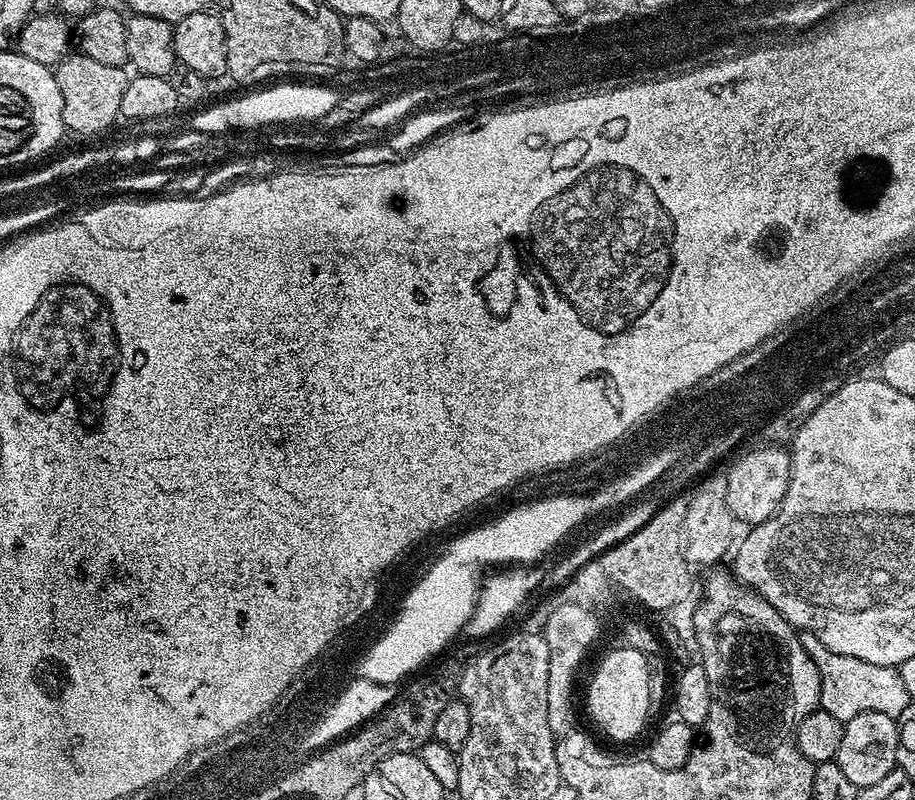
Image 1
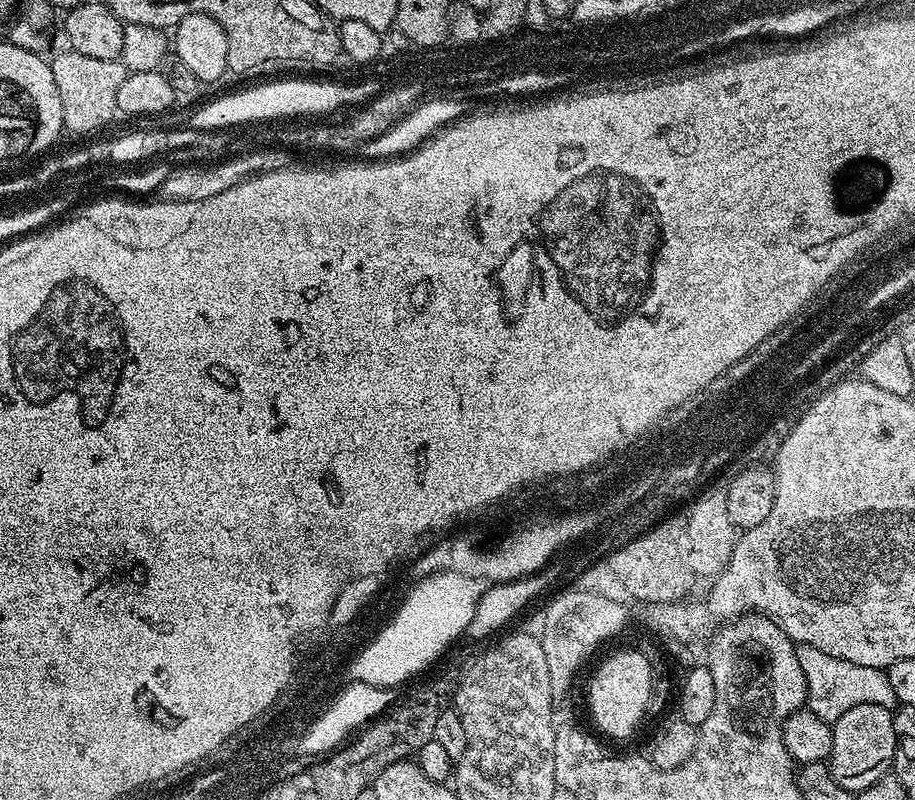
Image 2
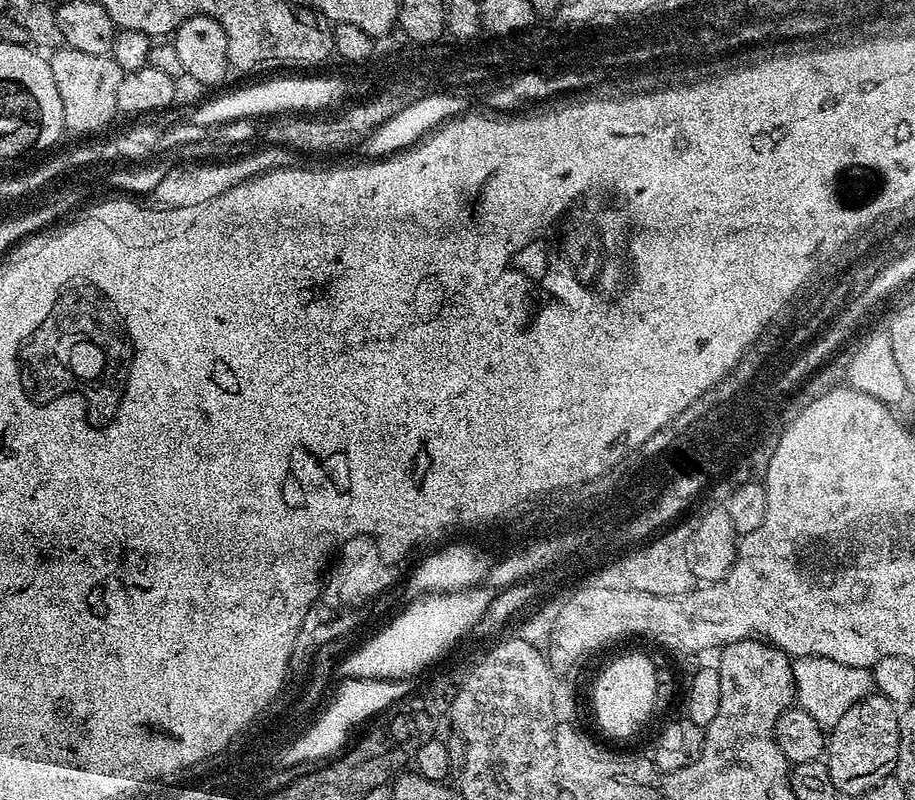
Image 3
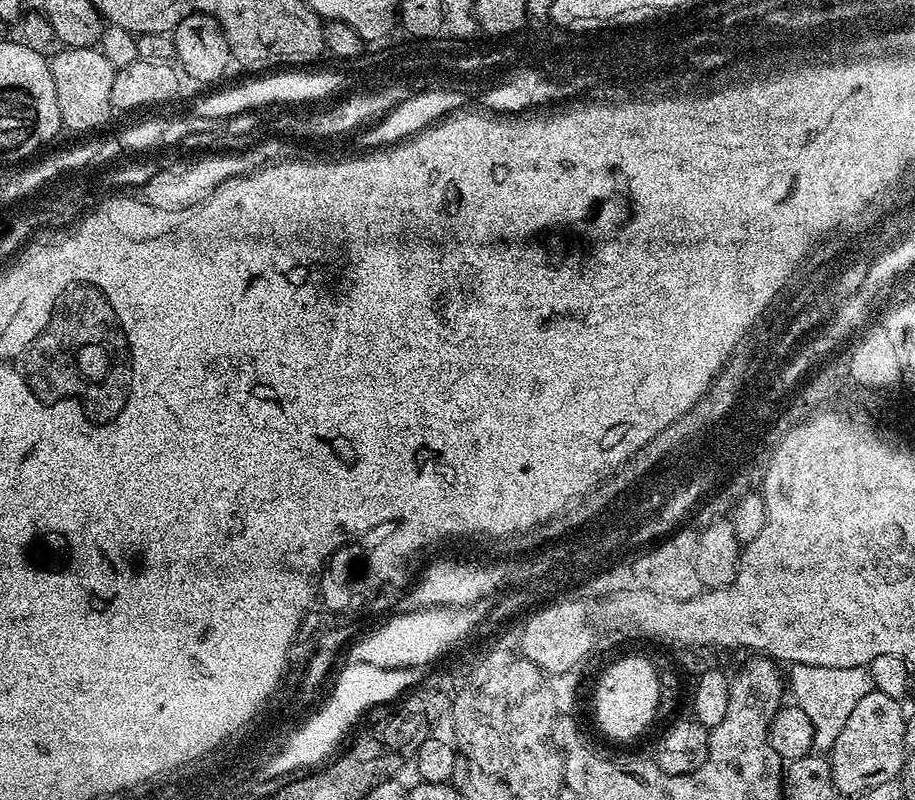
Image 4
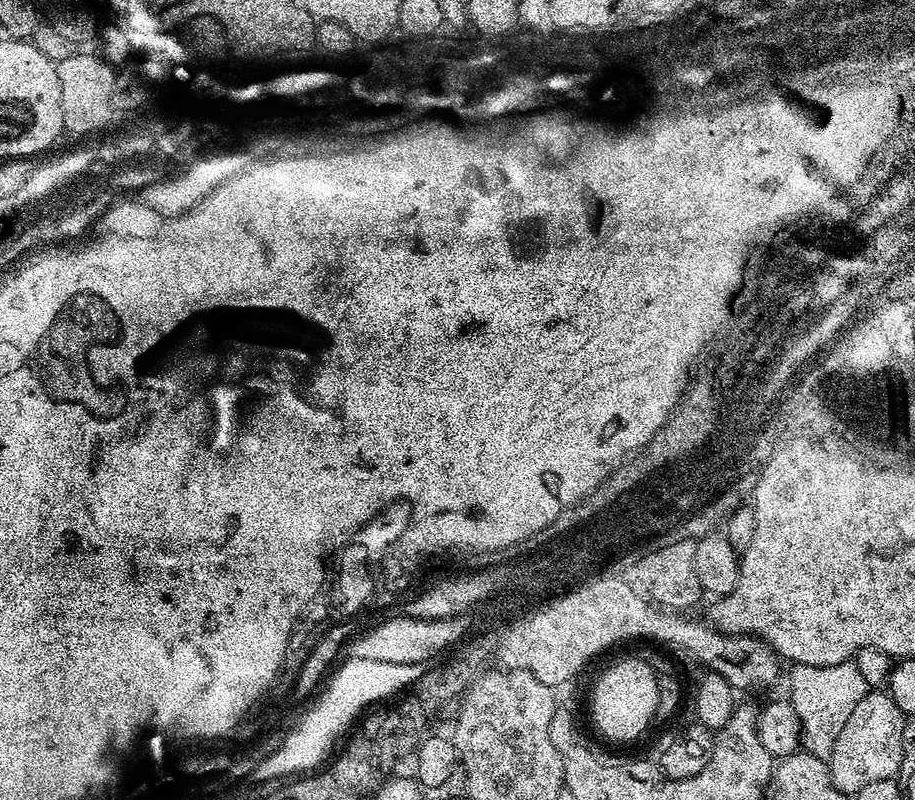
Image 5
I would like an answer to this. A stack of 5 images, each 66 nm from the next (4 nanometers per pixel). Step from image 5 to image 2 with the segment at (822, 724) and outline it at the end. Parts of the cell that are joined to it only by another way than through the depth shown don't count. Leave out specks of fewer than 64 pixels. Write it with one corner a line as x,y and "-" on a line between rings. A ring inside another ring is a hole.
801,644
797,647
798,664
802,666
802,674
806,678
808,698
806,707
818,718
835,722
850,710
850,706
877,704
883,708
892,708
897,703
894,689
890,686
887,671
874,666
858,666
854,662
846,662
842,658
834,658
830,654
822,654
822,650
814,650
814,646

